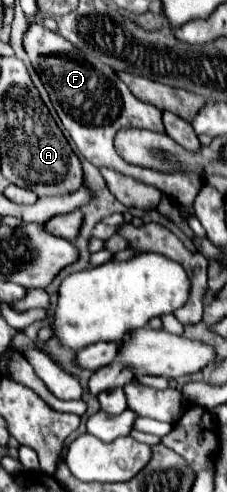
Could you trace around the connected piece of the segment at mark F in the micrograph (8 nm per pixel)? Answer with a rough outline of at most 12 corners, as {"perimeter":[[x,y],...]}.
{"perimeter":[[31,23],[23,47],[95,167],[191,207],[203,181],[125,163],[119,129],[165,131],[111,67]]}

